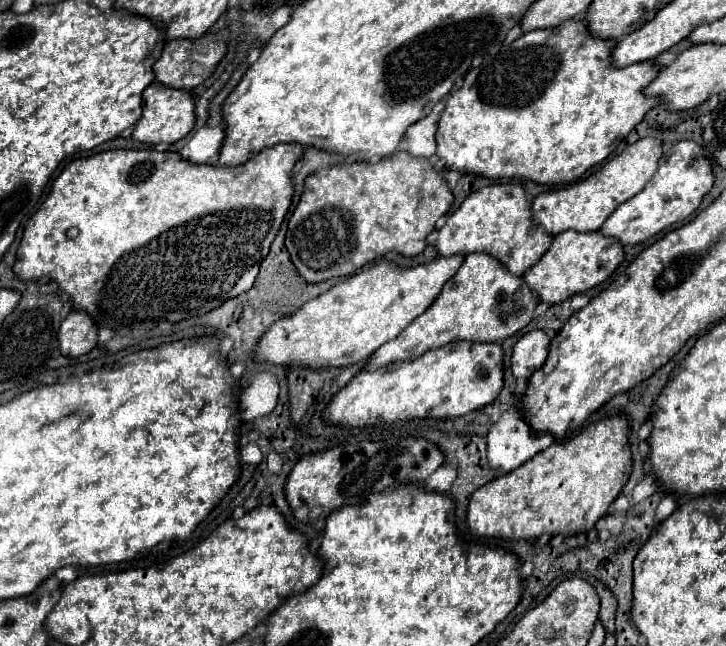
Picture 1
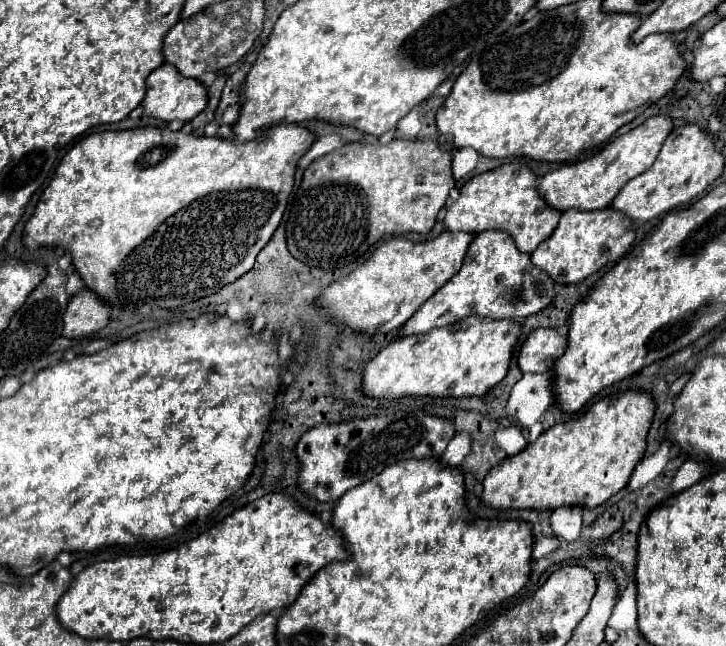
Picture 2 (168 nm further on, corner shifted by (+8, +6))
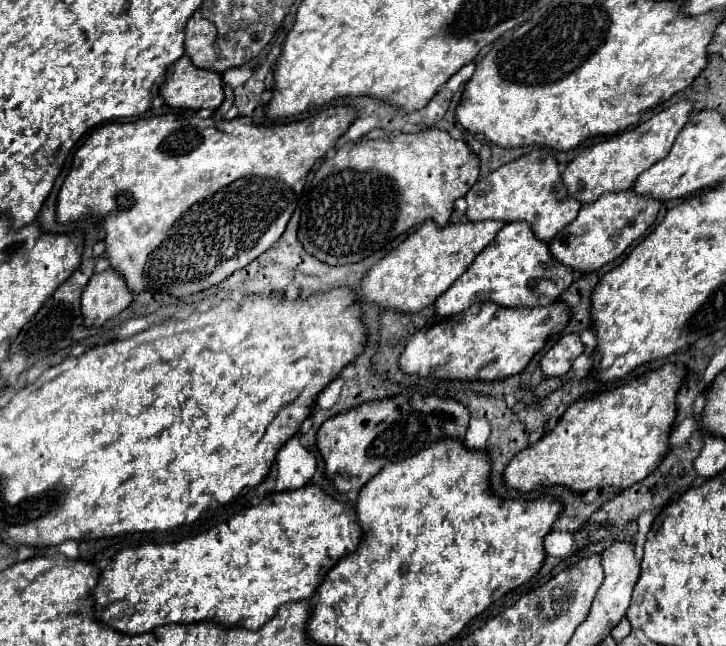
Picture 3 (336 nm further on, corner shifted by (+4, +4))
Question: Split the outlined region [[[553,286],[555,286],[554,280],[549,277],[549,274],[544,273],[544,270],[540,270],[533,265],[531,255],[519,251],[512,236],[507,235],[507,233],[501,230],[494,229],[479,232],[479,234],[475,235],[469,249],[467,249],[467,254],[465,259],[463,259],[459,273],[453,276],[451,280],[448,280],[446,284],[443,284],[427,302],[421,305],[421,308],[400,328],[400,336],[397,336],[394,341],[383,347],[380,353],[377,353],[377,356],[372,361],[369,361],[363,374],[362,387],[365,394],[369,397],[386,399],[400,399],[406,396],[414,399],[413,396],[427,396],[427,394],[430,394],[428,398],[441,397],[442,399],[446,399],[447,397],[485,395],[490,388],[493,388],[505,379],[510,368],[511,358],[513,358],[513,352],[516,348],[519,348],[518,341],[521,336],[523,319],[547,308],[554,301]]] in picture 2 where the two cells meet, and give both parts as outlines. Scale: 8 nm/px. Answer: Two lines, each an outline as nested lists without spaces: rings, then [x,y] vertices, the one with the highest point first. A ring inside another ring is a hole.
[[[485,230],[475,235],[467,249],[459,273],[443,284],[427,302],[421,305],[421,308],[400,328],[400,336],[426,334],[433,328],[449,326],[462,318],[472,316],[493,318],[493,321],[504,321],[504,319],[523,321],[551,305],[554,301],[553,286],[555,286],[554,280],[549,277],[549,274],[544,273],[544,270],[533,265],[531,255],[519,251],[512,236],[501,230]]]
[[[477,316],[462,318],[455,324],[442,328],[433,328],[422,335],[397,336],[394,341],[383,347],[377,356],[369,361],[363,374],[362,387],[366,395],[374,398],[400,399],[409,396],[469,397],[482,396],[505,379],[510,368],[511,358],[519,348],[522,321],[504,319],[493,321],[493,318]]]

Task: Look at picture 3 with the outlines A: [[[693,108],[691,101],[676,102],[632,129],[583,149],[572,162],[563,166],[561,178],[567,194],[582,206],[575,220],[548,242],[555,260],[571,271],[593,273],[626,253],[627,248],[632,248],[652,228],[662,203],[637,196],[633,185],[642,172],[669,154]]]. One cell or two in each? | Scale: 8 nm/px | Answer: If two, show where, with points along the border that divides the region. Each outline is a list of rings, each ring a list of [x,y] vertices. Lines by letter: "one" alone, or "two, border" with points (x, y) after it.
A: two, border (632, 189), (609, 192), (590, 203), (582, 205)

